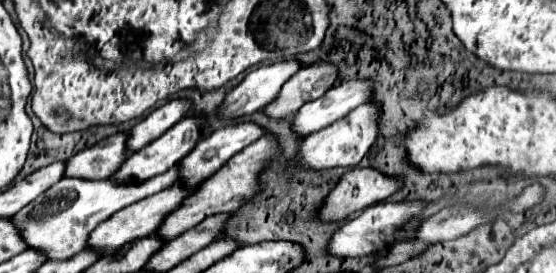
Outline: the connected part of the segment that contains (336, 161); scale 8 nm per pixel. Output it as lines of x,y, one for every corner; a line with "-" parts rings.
367,102
353,112
349,112
345,118
333,122
331,126
317,130
315,134
309,134
301,146
299,156
293,160
295,166
303,168
345,168
345,166
357,166
361,158
369,152
369,148
375,144
375,138
379,134
379,104

